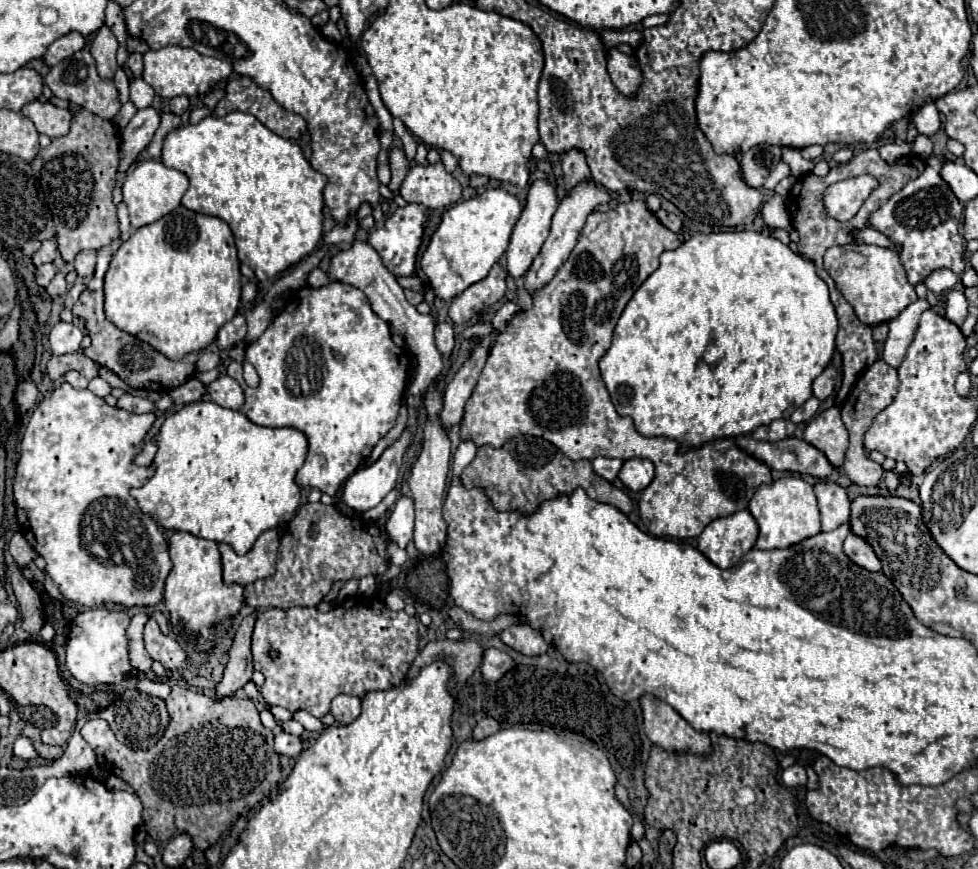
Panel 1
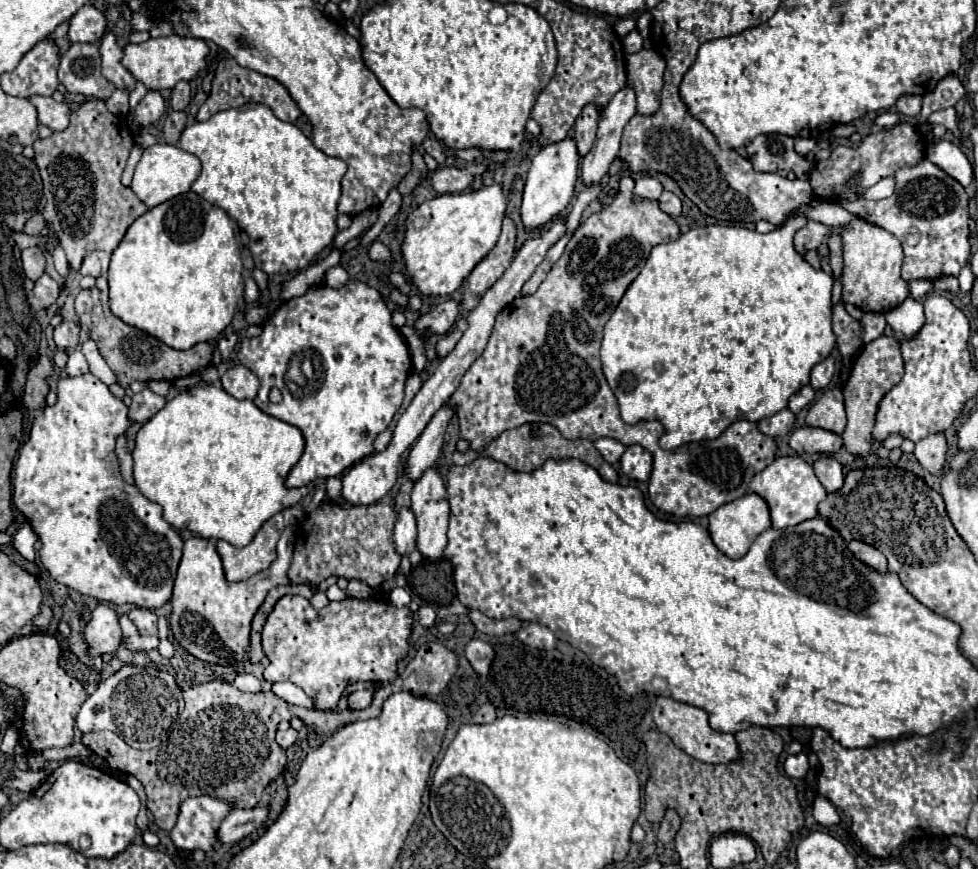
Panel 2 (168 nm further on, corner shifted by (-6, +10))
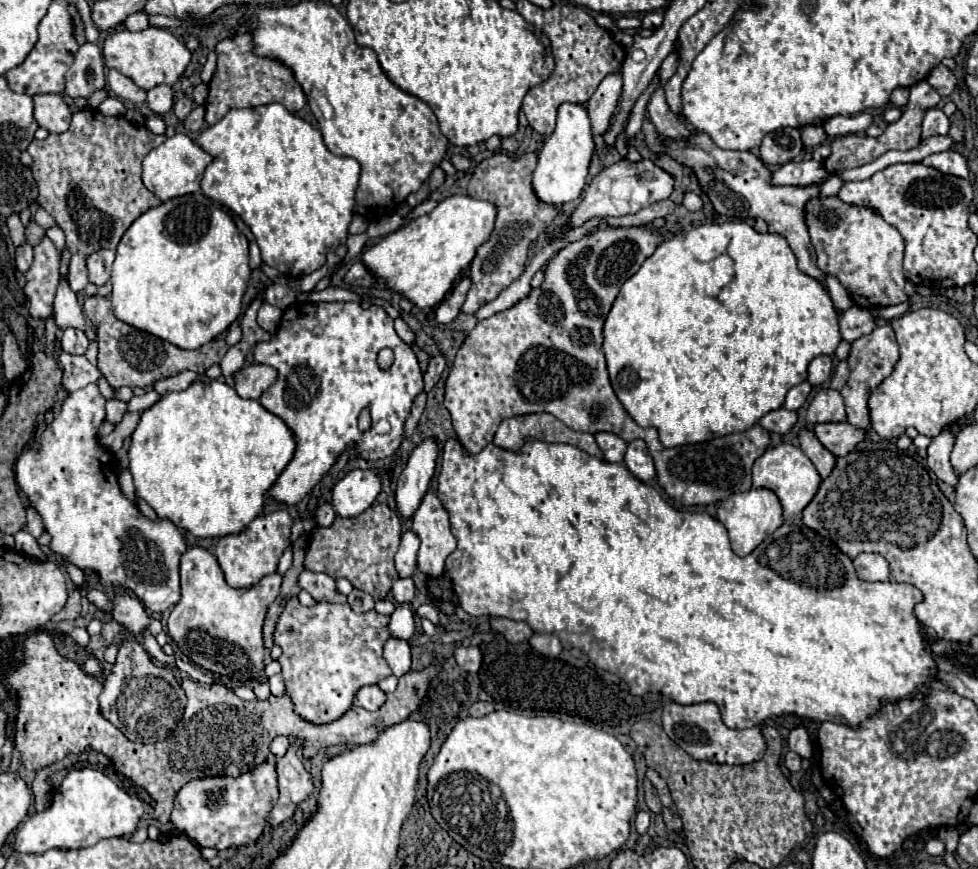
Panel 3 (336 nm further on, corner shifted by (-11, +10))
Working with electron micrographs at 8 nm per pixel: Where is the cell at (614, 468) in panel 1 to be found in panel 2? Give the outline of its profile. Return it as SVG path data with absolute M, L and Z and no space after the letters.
M599 438L595 442L595 448L599 450L599 454L609 462L609 464L615 464L621 460L623 452L625 452L625 446L619 442L619 440L613 440L613 438Z

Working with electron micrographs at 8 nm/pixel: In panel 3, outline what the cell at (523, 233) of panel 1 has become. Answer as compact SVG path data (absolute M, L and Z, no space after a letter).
M564 102L558 108L556 128L546 138L546 142L540 150L538 166L534 170L532 184L534 184L536 196L540 200L544 200L548 204L556 204L556 206L576 200L582 194L582 188L586 184L592 154L594 154L594 134L592 134L592 124L590 124L586 106Z

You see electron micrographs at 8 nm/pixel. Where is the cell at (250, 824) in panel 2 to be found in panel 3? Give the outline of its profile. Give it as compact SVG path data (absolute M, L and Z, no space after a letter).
M290 748L276 764L280 780L280 800L270 812L270 824L278 826L288 820L296 806L314 792L312 774L304 768L302 760L296 756L296 748Z

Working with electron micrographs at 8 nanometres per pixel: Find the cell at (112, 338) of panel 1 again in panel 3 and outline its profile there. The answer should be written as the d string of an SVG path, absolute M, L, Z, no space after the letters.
M104 296L86 298L84 314L96 328L96 338L98 338L98 364L96 366L112 388L118 388L118 386L152 388L158 380L176 376L182 370L194 370L198 374L204 374L212 364L218 364L228 350L224 338L216 338L198 350L182 350L148 332L142 332L134 326L120 322L112 312L110 300Z

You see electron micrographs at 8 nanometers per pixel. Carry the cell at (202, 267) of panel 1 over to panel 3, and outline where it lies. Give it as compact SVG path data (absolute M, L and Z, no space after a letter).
M194 192L146 210L126 230L112 266L112 308L118 320L194 350L238 318L251 274L246 236L210 198Z

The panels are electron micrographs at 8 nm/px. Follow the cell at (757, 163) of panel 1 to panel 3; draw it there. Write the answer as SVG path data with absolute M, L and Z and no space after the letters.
M780 128L764 136L760 158L764 164L780 166L794 160L802 152L802 138L798 128Z

